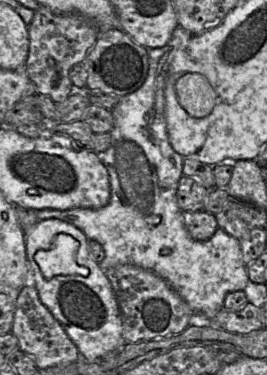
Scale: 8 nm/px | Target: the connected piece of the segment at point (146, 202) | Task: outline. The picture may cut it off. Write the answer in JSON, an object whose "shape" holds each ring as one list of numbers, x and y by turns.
{"shape":[[178,26,173,31,173,34,169,42,165,46,161,48,148,49,149,71,145,82,136,91,132,92,131,94,122,96,119,102,117,103,117,105,112,109,112,114,114,117,114,127,110,132,111,146,103,153,97,153,101,155,101,160,106,166,110,176,111,198,109,203,106,206,99,209,90,209,90,208,73,208,68,210,42,209,42,210,37,210,36,213,39,220,60,219,62,221,68,222,76,226,80,230,82,230,89,240,95,240,99,242,102,245,105,252,105,258,100,263,104,271,105,269,115,267,118,265,125,265,125,264,132,264,153,271,154,273,156,273,157,275,162,277,166,282,169,283,169,285,187,303,190,309,195,314,202,317,203,322,210,322,210,320,212,320,213,317,222,308,224,308,224,299,226,295,234,291,243,291,249,282,249,278,247,274,247,266,244,264,242,260,242,252,238,240,219,227,214,233,214,235,208,240,198,241,193,239,189,235,184,225,183,211,180,209,178,205,177,189,178,189,179,180,184,175,183,164,185,158,179,153,177,153,172,148,169,142,166,119,165,119,165,86,166,86,167,78,169,76,170,66,174,59,175,53,180,49,180,47,184,47,192,36,193,35,189,31]]}

